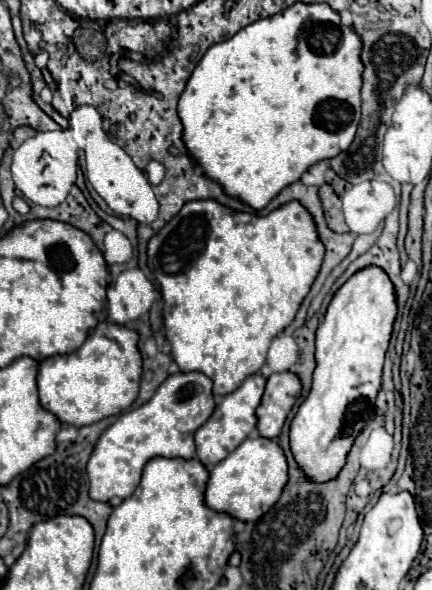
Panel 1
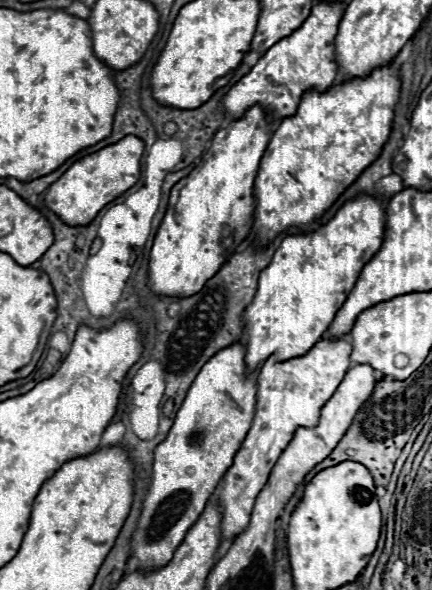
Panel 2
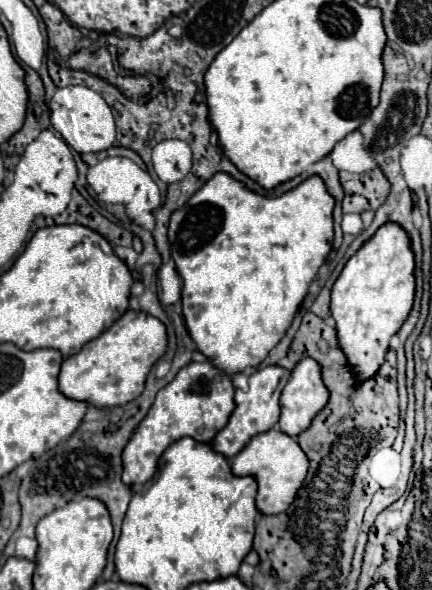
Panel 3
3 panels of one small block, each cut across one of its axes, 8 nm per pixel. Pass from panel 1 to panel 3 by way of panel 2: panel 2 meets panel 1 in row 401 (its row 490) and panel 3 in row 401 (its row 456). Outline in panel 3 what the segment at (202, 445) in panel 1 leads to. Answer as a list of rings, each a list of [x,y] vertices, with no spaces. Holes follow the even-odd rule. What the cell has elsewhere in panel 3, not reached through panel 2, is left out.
[[[266,366],[262,370],[256,370],[250,378],[248,378],[248,392],[242,392],[242,390],[236,390],[236,396],[234,396],[234,412],[228,420],[228,424],[216,434],[216,438],[212,440],[212,448],[226,456],[228,460],[232,460],[248,442],[252,436],[256,434],[262,434],[266,430],[270,430],[276,422],[278,422],[278,416],[280,416],[280,392],[284,388],[284,384],[288,382],[290,378],[290,370],[286,368],[280,368],[280,366]]]

